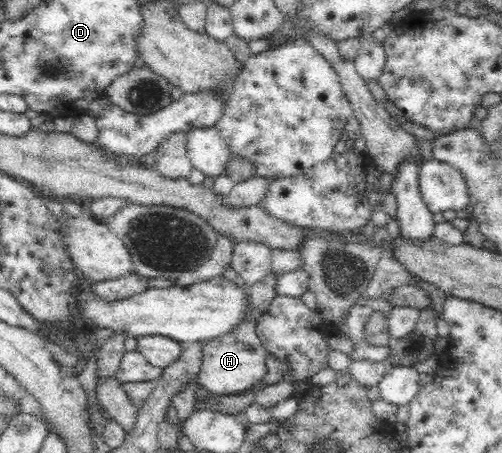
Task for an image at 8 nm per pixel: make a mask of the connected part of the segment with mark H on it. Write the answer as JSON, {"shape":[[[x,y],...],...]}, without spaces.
{"shape":[[[247,314],[231,333],[204,343],[202,365],[197,376],[199,384],[209,394],[215,396],[236,395],[250,391],[266,377],[267,355],[268,352],[256,335],[255,322],[251,314]]]}

